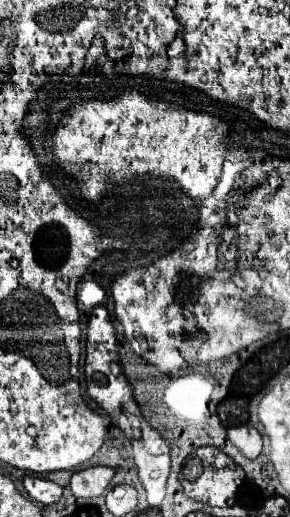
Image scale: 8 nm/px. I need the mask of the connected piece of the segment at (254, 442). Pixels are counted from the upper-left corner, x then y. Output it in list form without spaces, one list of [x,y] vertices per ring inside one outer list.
[[[238,425],[228,429],[228,439],[248,457],[256,459],[262,451],[262,435],[252,425]]]

